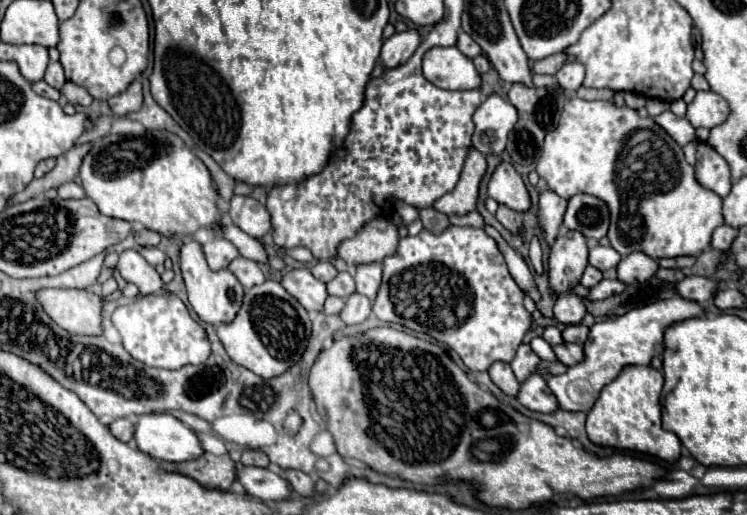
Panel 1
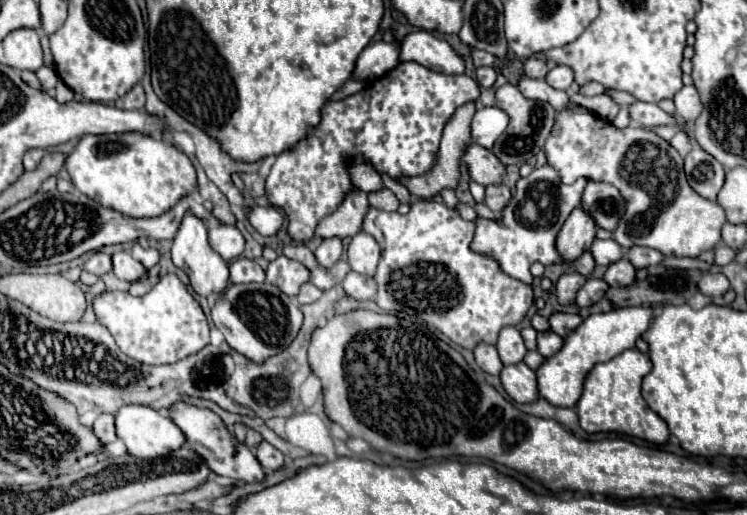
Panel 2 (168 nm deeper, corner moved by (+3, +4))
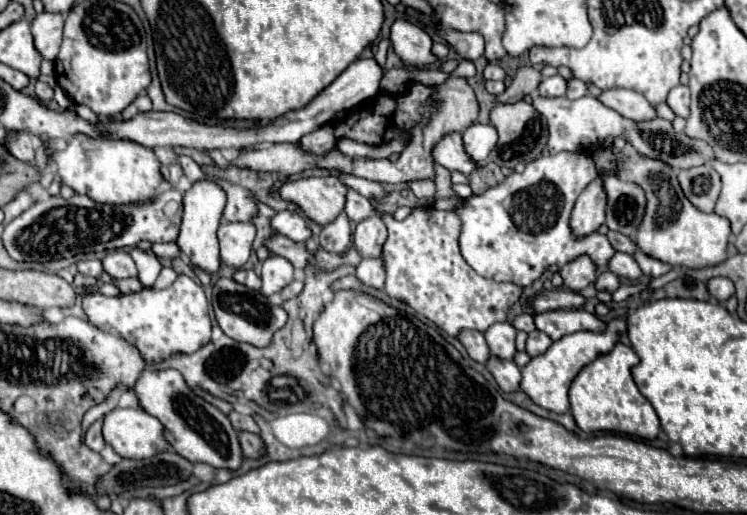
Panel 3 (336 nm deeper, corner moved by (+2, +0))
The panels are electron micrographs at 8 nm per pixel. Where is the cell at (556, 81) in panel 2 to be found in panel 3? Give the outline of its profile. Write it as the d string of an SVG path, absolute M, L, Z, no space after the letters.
M560 75L542 79L542 83L538 87L538 93L542 97L562 97L566 93L566 79L560 77Z

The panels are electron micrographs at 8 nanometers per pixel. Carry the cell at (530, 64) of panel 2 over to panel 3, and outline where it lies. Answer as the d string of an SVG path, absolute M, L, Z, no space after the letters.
M522 67L518 69L512 85L502 93L502 95L496 95L496 101L506 105L506 103L516 103L516 101L522 101L524 97L528 97L532 91L538 89L540 85L540 71L538 69L532 69L532 67Z

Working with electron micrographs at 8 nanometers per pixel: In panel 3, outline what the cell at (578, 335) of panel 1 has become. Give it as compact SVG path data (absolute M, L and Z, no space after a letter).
M556 309L538 313L534 315L534 325L538 331L546 333L552 341L558 341L560 337L576 331L594 331L594 333L606 331L606 323L598 319L594 313L588 313L584 309Z

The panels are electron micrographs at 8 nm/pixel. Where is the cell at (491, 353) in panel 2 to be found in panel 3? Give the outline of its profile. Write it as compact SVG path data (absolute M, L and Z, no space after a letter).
M462 329L458 333L458 341L464 345L464 349L468 351L468 355L478 361L478 363L486 363L486 359L490 357L490 349L486 347L486 339L480 331L468 331Z

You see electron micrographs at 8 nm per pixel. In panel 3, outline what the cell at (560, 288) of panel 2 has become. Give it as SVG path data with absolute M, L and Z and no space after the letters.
M578 255L570 263L566 263L560 273L562 273L562 279L564 279L564 287L568 287L572 291L580 291L586 285L594 283L596 265L592 263L592 259L588 255Z

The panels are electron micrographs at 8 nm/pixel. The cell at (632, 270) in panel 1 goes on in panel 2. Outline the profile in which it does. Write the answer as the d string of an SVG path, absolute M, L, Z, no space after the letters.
M623 257L607 267L603 279L609 283L609 287L627 287L635 281L635 275L637 275L637 269L627 257Z

